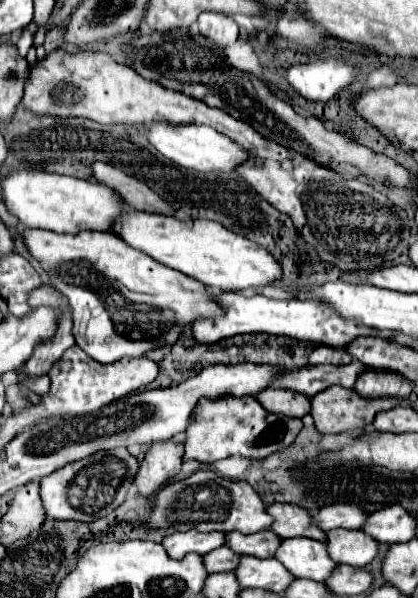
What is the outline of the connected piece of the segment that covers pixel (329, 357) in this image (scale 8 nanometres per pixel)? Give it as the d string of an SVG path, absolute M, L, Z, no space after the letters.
M317 346L311 356L309 364L349 364L353 358L343 348L331 348L331 346Z

